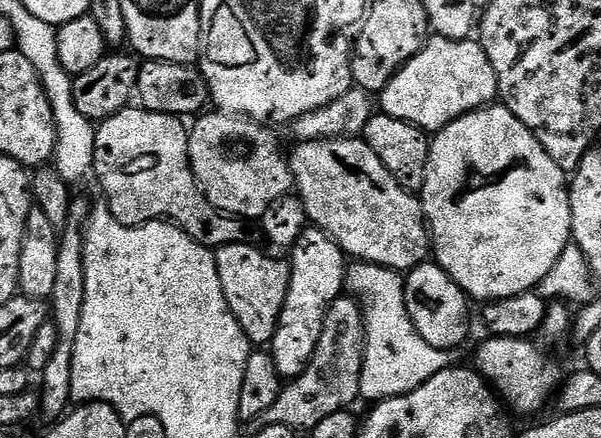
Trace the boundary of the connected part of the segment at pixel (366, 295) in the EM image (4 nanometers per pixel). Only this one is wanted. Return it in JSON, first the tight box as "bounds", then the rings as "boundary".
{"bounds":[345,261,451,403],"boundary":[[[367,261],[351,264],[346,270],[345,292],[362,307],[366,324],[366,350],[360,375],[360,397],[364,402],[377,403],[416,391],[432,375],[451,368],[451,354],[445,349],[432,347],[420,339],[420,331],[408,315],[404,303],[403,274],[397,269],[373,265]]]}

